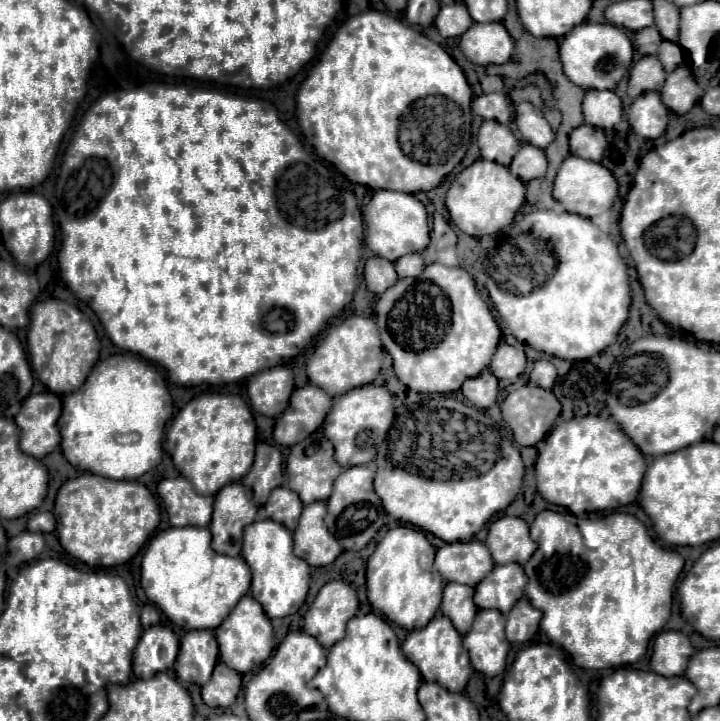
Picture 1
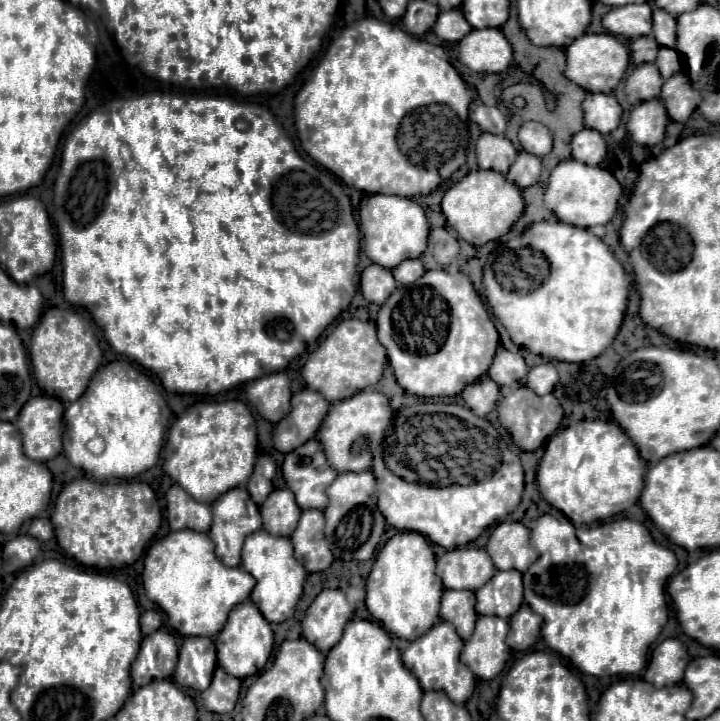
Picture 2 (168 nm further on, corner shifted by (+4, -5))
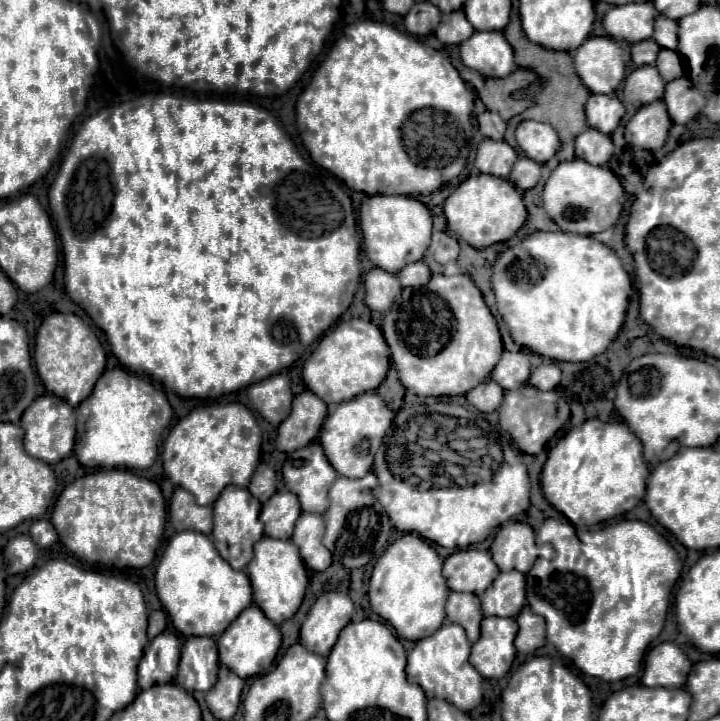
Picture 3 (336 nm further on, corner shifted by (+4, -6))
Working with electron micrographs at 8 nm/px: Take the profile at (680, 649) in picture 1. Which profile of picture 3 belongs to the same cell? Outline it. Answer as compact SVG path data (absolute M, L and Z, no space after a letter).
M662 642L654 646L644 662L642 684L644 686L664 686L664 688L682 688L692 662L688 656L672 642Z

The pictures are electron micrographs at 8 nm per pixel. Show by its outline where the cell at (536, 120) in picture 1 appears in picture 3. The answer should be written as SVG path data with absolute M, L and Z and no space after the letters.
M534 120L520 122L520 126L516 128L516 142L528 158L540 164L548 162L560 148L556 130L550 124L542 124Z

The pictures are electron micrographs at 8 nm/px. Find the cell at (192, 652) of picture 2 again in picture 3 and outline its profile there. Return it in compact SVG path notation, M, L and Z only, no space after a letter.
M190 636L182 646L176 684L188 692L210 690L218 674L216 642L206 636Z

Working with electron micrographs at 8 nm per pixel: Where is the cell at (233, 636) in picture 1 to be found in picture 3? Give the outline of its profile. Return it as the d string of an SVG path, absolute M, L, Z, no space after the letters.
M256 604L248 606L220 636L218 640L218 654L220 654L220 662L236 672L236 676L240 678L248 678L248 676L256 676L262 674L270 668L270 664L276 658L276 652L280 648L280 630L276 624L272 624L264 612L260 612L260 608L256 608Z

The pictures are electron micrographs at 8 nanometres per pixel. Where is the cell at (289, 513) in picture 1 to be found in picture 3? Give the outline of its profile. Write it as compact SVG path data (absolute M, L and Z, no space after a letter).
M288 490L276 492L262 506L260 520L264 522L264 534L272 538L280 538L280 540L292 538L294 524L300 514L302 514L300 502L296 500L296 496L292 496L292 492Z

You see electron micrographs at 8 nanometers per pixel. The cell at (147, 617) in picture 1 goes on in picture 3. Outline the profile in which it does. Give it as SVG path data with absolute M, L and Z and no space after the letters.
M156 610L150 614L150 624L148 624L148 636L158 636L166 628L166 612Z

